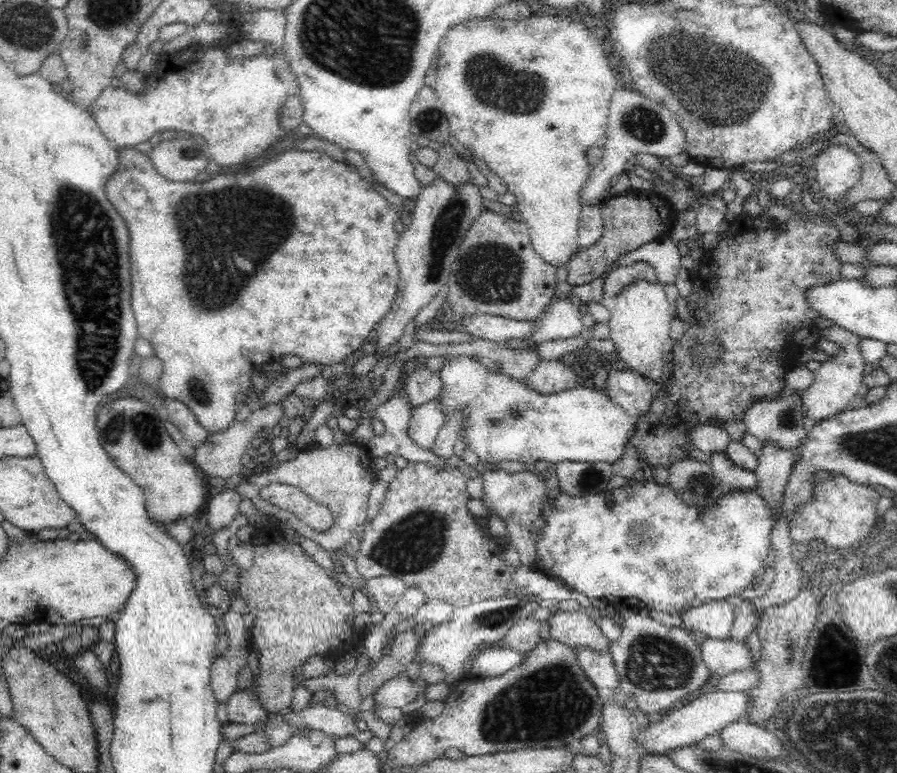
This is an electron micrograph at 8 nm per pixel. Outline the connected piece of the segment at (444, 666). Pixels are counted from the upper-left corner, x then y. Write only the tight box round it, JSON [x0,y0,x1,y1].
[414,595,539,684]

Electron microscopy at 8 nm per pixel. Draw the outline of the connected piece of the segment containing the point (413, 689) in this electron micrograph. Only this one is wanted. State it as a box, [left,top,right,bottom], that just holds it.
[372,673,425,713]

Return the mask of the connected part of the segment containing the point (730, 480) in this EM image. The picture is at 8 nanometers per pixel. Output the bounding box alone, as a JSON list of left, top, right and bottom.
[707,450,758,490]

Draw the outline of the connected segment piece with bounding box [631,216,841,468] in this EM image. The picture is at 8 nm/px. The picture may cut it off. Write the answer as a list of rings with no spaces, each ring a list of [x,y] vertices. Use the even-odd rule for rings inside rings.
[[[816,216],[814,222],[808,222],[805,224],[803,220],[792,220],[792,222],[787,222],[786,232],[780,232],[779,225],[770,219],[764,221],[757,221],[754,219],[755,228],[748,228],[744,226],[744,230],[740,230],[738,234],[734,232],[736,228],[732,228],[732,232],[728,234],[722,241],[719,242],[713,249],[709,249],[706,256],[700,261],[700,268],[698,271],[692,273],[692,285],[693,290],[690,296],[688,296],[688,308],[690,308],[690,314],[694,318],[694,324],[689,324],[689,327],[684,334],[684,337],[679,340],[673,346],[673,379],[669,384],[669,393],[662,397],[661,399],[653,399],[648,412],[635,419],[634,436],[631,436],[631,441],[637,448],[641,462],[647,462],[652,467],[656,467],[658,464],[666,468],[672,466],[676,460],[682,460],[682,458],[687,458],[684,449],[680,446],[689,446],[688,439],[686,439],[686,434],[692,431],[696,426],[700,424],[708,425],[710,418],[716,418],[716,420],[742,420],[744,412],[750,408],[752,405],[752,400],[756,403],[758,398],[774,398],[780,396],[782,388],[784,388],[784,372],[788,370],[792,365],[797,362],[795,358],[793,343],[790,343],[788,339],[784,339],[786,332],[794,330],[794,328],[802,328],[802,326],[809,326],[810,320],[816,320],[818,318],[818,313],[814,309],[810,309],[810,305],[806,303],[807,298],[805,298],[805,293],[809,287],[814,287],[817,285],[826,285],[841,278],[840,276],[840,266],[841,261],[836,257],[836,254],[830,249],[830,244],[840,240],[839,230],[837,226],[831,222],[831,220],[823,220],[823,217]],[[710,340],[715,340],[719,342],[721,348],[723,348],[723,355],[719,358],[719,361],[708,367],[706,365],[700,372],[697,372],[696,367],[690,363],[690,348],[696,346],[698,342],[710,342]]]

